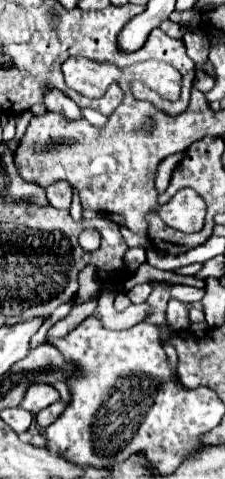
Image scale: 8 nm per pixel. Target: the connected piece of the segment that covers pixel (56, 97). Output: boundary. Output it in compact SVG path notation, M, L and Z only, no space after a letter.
M51 89L49 93L45 93L45 107L49 111L65 115L67 119L79 119L81 117L79 105L73 103L69 97L65 97L65 93L61 93L59 89Z

